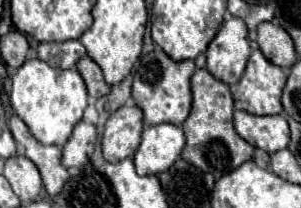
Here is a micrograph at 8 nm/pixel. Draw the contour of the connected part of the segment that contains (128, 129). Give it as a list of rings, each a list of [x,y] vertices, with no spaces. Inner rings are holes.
[[[121,106],[113,112],[105,124],[103,132],[103,156],[109,162],[119,162],[131,158],[141,142],[143,112],[137,106]]]

